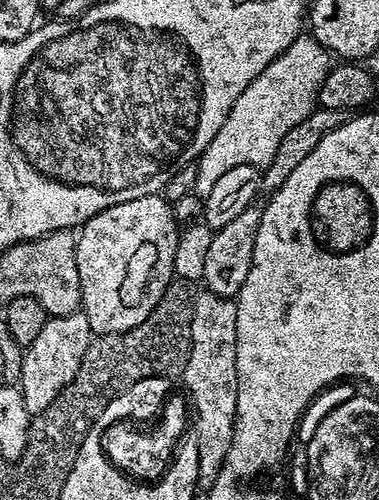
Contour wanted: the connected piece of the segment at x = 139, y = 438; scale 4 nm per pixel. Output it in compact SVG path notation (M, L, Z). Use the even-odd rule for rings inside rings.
M170 395L165 401L154 423L156 429L153 432L133 430L134 427L126 421L104 427L100 435L105 454L111 459L114 466L122 470L122 473L148 482L157 481L164 474L169 463L172 462L173 453L177 449L178 443L187 430L185 427L187 424L186 414L189 413L189 408L186 399L182 395L181 397L175 395Z

